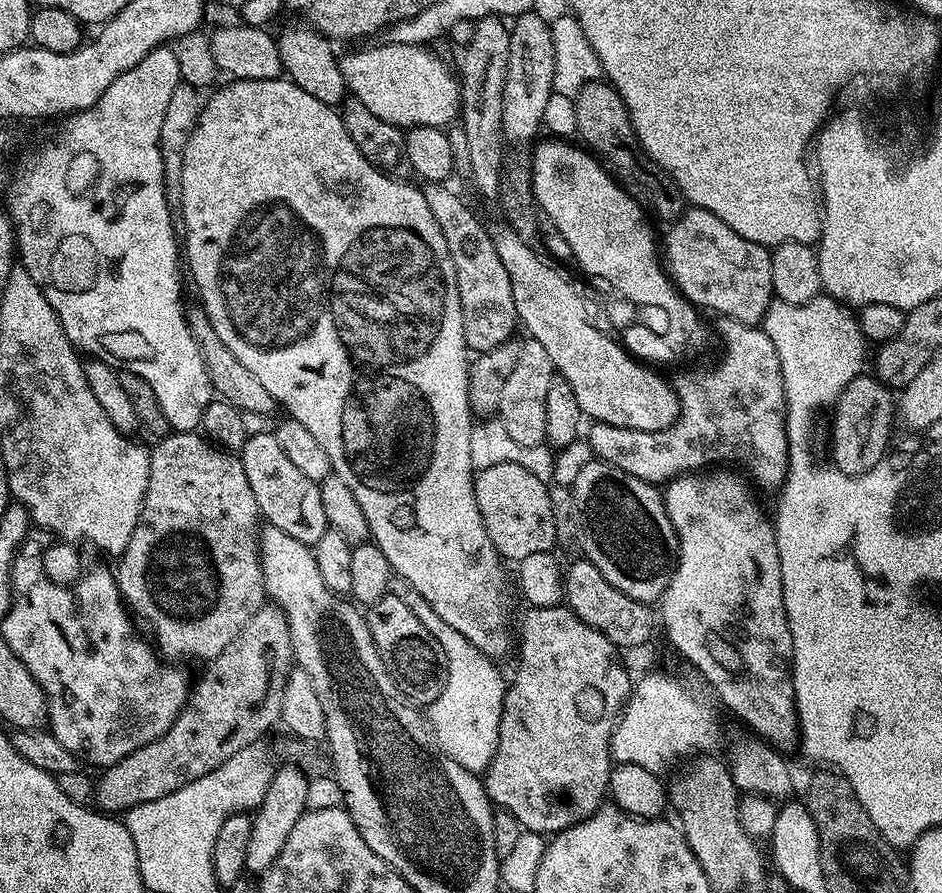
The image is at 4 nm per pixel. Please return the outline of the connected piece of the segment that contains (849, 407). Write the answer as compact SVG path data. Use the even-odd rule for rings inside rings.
M861 374L853 378L834 403L836 413L832 416L832 460L831 463L842 474L857 476L879 468L888 452L888 439L894 424L894 396L882 381L872 374Z

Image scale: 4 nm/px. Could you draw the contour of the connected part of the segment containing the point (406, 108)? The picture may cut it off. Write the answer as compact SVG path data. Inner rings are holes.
M377 42L373 48L360 48L349 56L339 57L342 78L354 99L362 102L362 106L366 106L366 110L370 110L374 118L382 118L382 122L401 130L418 126L447 129L448 123L451 120L453 123L460 115L460 81L453 69L451 72L434 53L428 51L432 50L419 44L406 46Z

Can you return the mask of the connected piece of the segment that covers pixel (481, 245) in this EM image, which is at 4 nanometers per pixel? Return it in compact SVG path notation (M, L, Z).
M428 182L422 191L442 238L446 238L446 250L454 262L454 274L458 278L458 298L462 302L464 337L469 349L479 354L494 350L495 347L513 339L512 331L518 328L514 294L510 290L510 274L498 258L493 233L484 229L484 224L468 209L468 204L456 192L448 189L444 182Z

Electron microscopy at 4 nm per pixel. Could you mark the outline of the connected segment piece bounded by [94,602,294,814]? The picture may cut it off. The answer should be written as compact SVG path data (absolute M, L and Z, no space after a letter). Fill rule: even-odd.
M268 602L242 626L242 634L218 654L207 665L204 680L195 681L188 697L188 703L174 718L170 730L162 734L154 742L142 746L142 750L134 750L134 754L126 754L117 764L109 764L99 777L95 777L96 795L94 804L105 814L127 814L134 806L142 806L142 802L154 802L154 798L166 798L166 794L174 794L174 790L182 790L190 782L202 778L202 774L210 774L210 770L218 770L226 758L234 758L238 750L248 748L257 743L272 727L277 727L282 710L282 694L286 686L288 673L294 667L290 626L284 617L284 611Z

